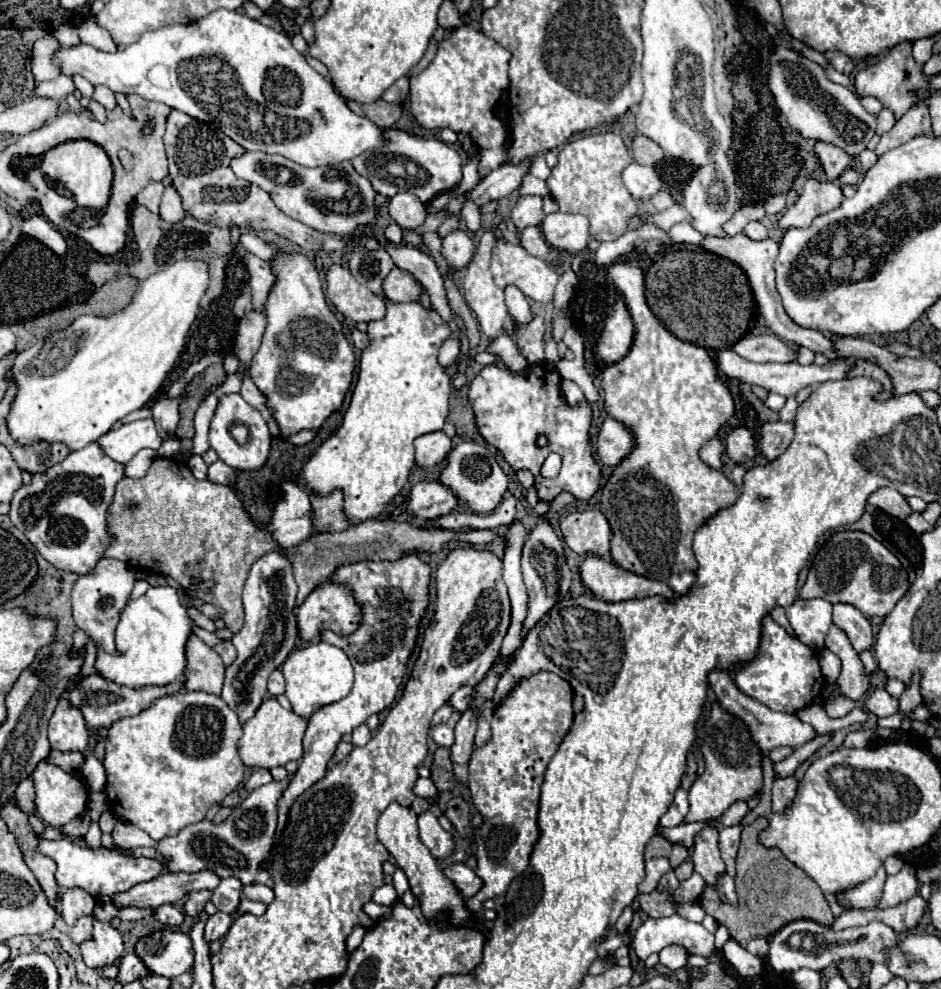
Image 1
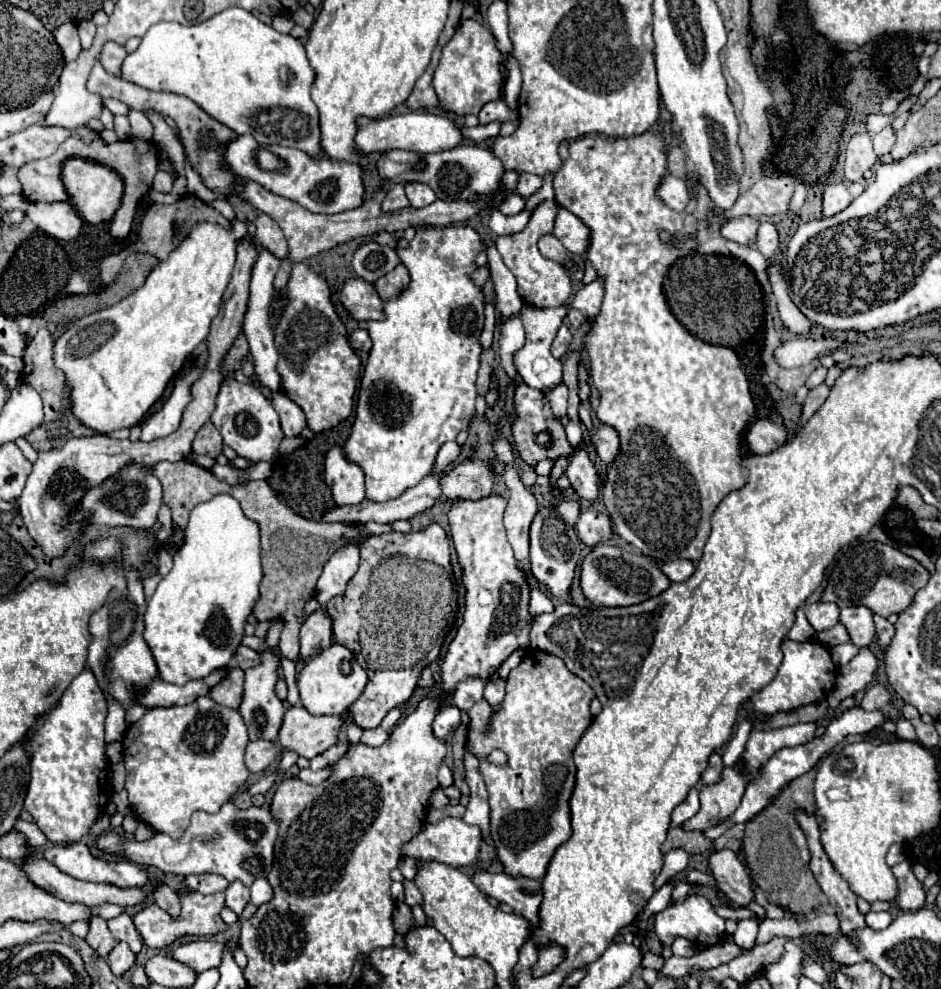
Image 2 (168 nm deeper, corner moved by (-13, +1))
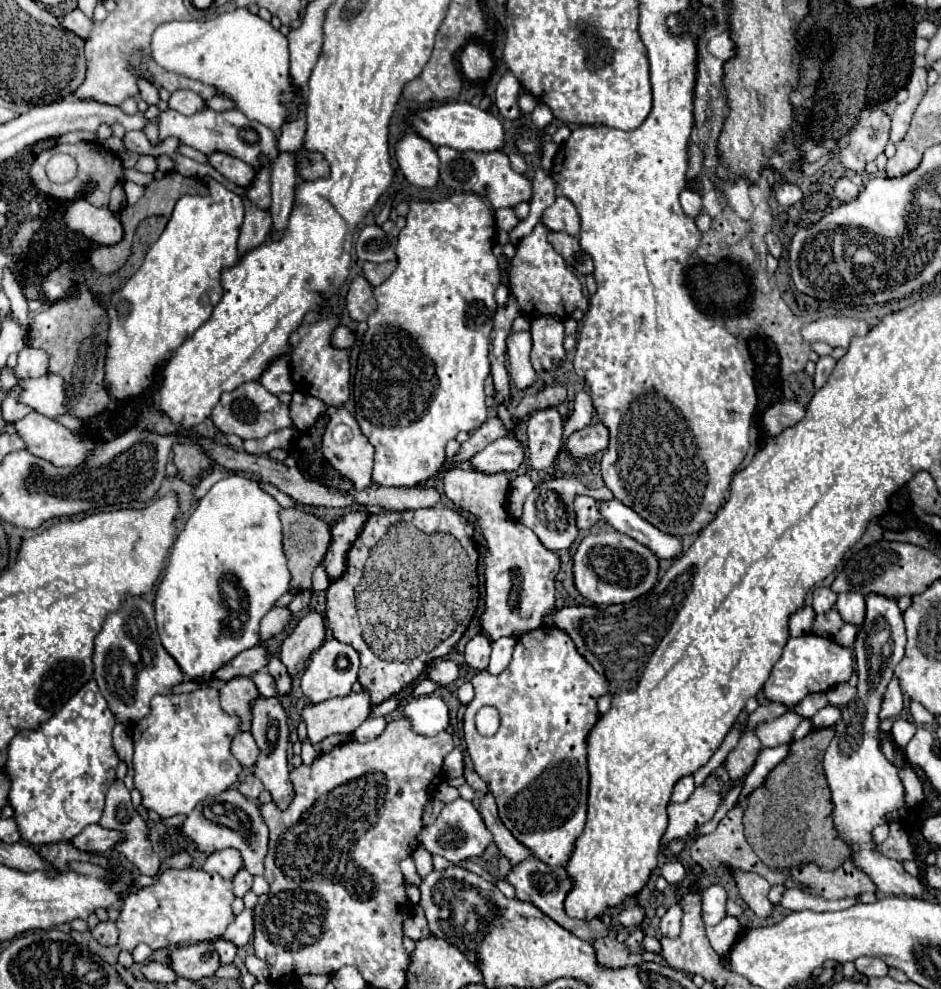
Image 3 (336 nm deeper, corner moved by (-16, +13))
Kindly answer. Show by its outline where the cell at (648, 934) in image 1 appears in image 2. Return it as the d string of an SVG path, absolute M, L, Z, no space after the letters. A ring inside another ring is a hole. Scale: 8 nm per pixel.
M689 895L687 899L667 907L661 913L655 915L655 935L665 947L671 947L677 937L685 937L693 945L705 949L705 947L713 947L713 945L723 941L723 937L725 937L725 923L723 923L723 919L719 915L715 915L711 903L705 897Z

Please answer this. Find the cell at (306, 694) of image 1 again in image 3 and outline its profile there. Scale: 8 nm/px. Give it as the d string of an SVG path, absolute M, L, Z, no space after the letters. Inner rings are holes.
M326 639L310 657L310 663L302 675L302 691L312 703L322 703L332 697L346 697L358 679L358 667L358 653L350 645ZM338 657L348 659L346 669L336 667Z

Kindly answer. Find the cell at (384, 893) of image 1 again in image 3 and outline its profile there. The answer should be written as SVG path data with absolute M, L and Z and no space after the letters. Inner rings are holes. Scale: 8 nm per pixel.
M418 847L418 849L414 851L412 859L414 859L414 863L416 863L416 869L418 869L420 877L426 877L426 875L434 869L434 867L432 867L432 853L426 851L424 847Z

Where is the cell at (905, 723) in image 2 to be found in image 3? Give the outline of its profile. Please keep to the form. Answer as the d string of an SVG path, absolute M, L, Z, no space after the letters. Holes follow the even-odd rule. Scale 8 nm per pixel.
M896 719L892 725L892 731L890 731L890 737L898 749L904 749L908 745L908 741L914 737L914 731L916 731L914 723L910 723L906 719Z

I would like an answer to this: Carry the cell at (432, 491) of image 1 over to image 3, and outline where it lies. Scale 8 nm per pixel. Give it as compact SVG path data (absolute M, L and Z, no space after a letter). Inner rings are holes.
M504 437L490 443L484 451L472 457L472 465L484 473L516 471L524 461L524 447L516 437Z

